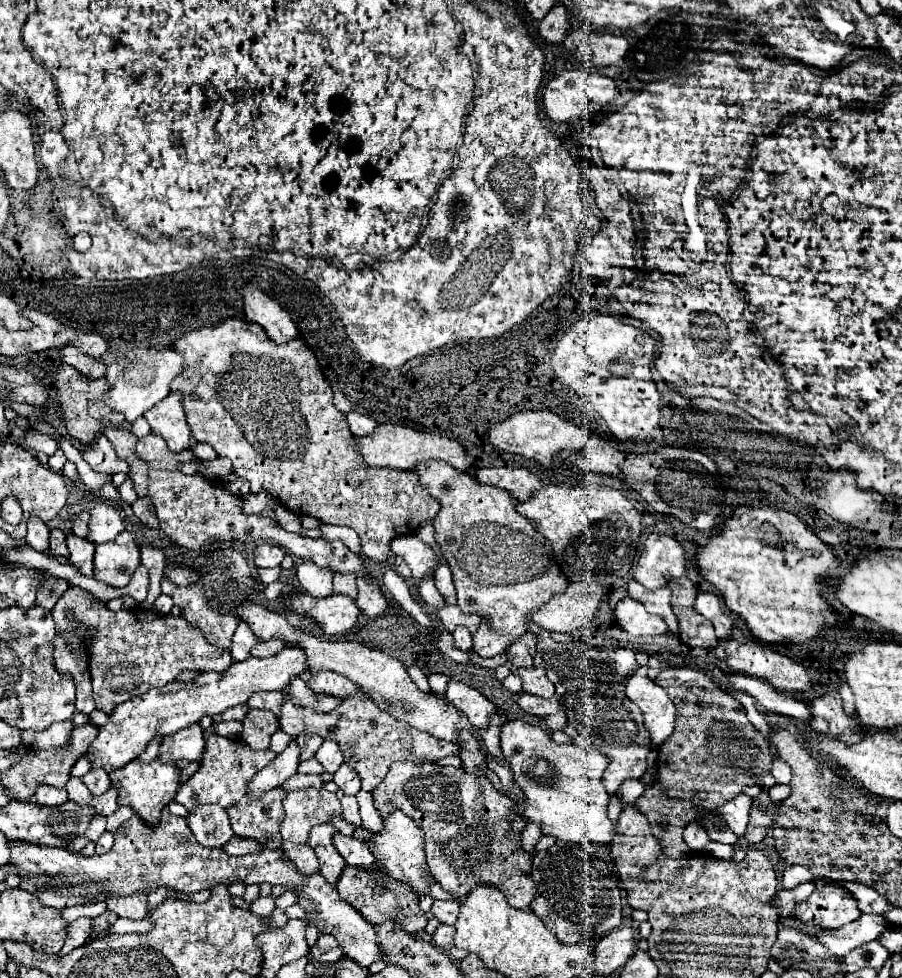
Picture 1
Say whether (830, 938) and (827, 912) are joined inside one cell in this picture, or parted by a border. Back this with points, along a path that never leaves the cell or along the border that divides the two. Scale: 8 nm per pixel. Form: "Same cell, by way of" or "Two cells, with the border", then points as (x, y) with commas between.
Two cells, with the border (793, 916), (805, 920), (805, 922), (817, 923), (825, 928), (838, 928), (848, 923), (853, 923), (861, 914)

